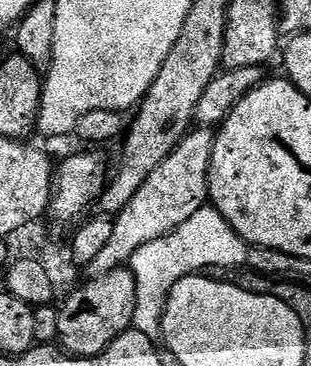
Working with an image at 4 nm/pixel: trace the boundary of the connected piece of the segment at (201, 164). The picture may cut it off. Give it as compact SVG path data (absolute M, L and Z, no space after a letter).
M193 128L162 164L146 176L146 184L134 192L134 200L126 204L114 218L114 233L110 236L106 248L94 259L90 270L93 275L105 274L121 269L131 263L134 252L142 244L150 244L186 224L194 212L205 209L208 197L208 173L212 167L212 149L216 139L208 128Z

